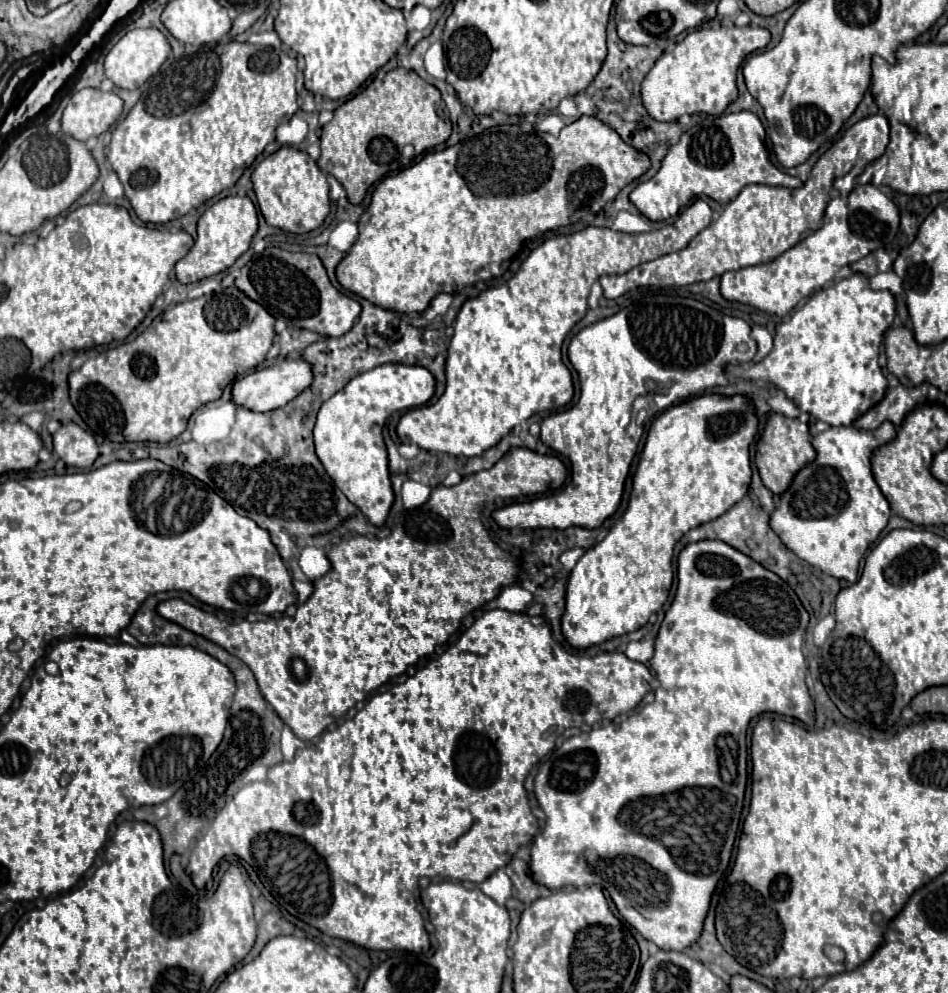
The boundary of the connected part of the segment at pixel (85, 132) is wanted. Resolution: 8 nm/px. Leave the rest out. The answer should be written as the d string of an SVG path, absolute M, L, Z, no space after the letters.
M82 89L72 95L62 115L62 131L78 141L102 135L122 113L122 99L100 89Z

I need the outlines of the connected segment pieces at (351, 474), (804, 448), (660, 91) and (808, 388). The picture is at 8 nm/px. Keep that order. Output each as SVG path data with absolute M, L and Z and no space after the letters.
M378 365L350 379L344 389L322 403L314 427L316 455L334 485L354 503L372 525L384 525L394 503L388 475L388 453L382 437L386 417L400 409L426 405L434 395L436 379L426 367Z
M772 413L768 417L764 435L760 437L758 447L756 447L756 467L762 477L762 483L774 495L782 495L790 487L794 473L798 473L798 469L802 469L802 465L808 465L810 461L814 461L814 447L812 447L810 439L812 437L808 433L806 423L800 423L798 419L788 419L780 413Z
M720 27L696 29L680 41L672 53L664 53L642 81L642 105L656 121L676 121L682 115L708 113L722 115L724 109L738 97L736 73L742 61L770 43L770 33L764 27Z
M854 273L826 289L812 293L800 307L794 309L788 321L776 327L774 349L760 363L752 365L744 377L754 381L768 381L782 389L798 407L828 425L852 425L866 409L874 407L884 395L888 381L878 365L880 345L884 333L892 327L896 315L896 301L890 291L874 291L862 273Z

